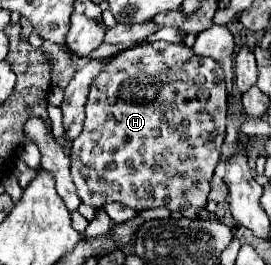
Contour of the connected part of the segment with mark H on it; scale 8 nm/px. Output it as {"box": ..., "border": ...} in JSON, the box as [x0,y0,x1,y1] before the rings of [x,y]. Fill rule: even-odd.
{"box":[72,41,226,219],"border":[[[154,41],[118,53],[94,79],[86,101],[84,129],[72,143],[72,177],[80,199],[96,209],[120,201],[134,211],[166,207],[180,211],[186,219],[200,219],[226,137],[226,99],[226,83],[218,63],[194,55],[186,45]]]}

